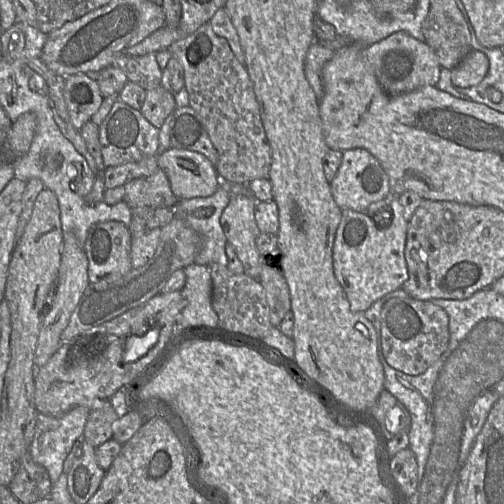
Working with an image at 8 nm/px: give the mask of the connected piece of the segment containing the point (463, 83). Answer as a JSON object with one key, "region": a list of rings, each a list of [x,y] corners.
{"region":[[[472,50],[458,66],[451,70],[455,88],[470,88],[478,85],[489,70],[489,60],[480,51]]]}

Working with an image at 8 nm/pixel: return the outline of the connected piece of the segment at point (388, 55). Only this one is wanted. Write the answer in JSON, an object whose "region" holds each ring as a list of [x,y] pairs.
{"region":[[[395,32],[365,46],[363,51],[377,81],[389,95],[409,93],[424,86],[436,86],[440,79],[442,67],[436,53],[425,41],[417,40],[406,32]]]}

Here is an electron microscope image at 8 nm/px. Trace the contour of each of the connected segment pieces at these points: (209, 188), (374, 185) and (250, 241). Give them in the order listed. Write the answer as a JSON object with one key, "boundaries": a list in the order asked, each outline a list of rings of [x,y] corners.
{"boundaries":[[[[169,148],[157,155],[157,162],[179,200],[210,197],[220,185],[216,167],[199,152]]],[[[354,148],[342,152],[342,163],[336,176],[329,183],[332,196],[341,209],[365,212],[370,204],[384,200],[392,194],[387,173],[377,158],[368,150]]],[[[231,195],[220,224],[227,242],[233,246],[244,267],[244,273],[259,280],[262,266],[269,259],[263,258],[256,248],[255,242],[261,232],[255,221],[255,203],[252,195]]]]}

